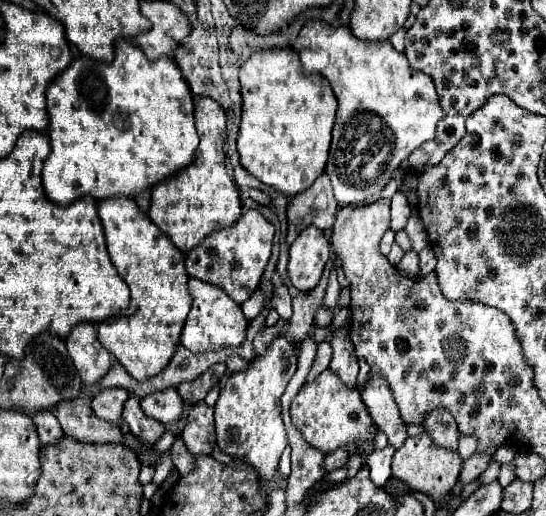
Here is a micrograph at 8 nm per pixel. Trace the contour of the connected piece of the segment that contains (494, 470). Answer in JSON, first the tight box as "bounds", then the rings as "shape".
{"bounds":[480,461,500,485],"shape":[[[492,461],[492,463],[488,465],[488,469],[480,475],[480,485],[484,485],[484,483],[490,483],[490,481],[498,479],[498,475],[500,475],[500,463]]]}

